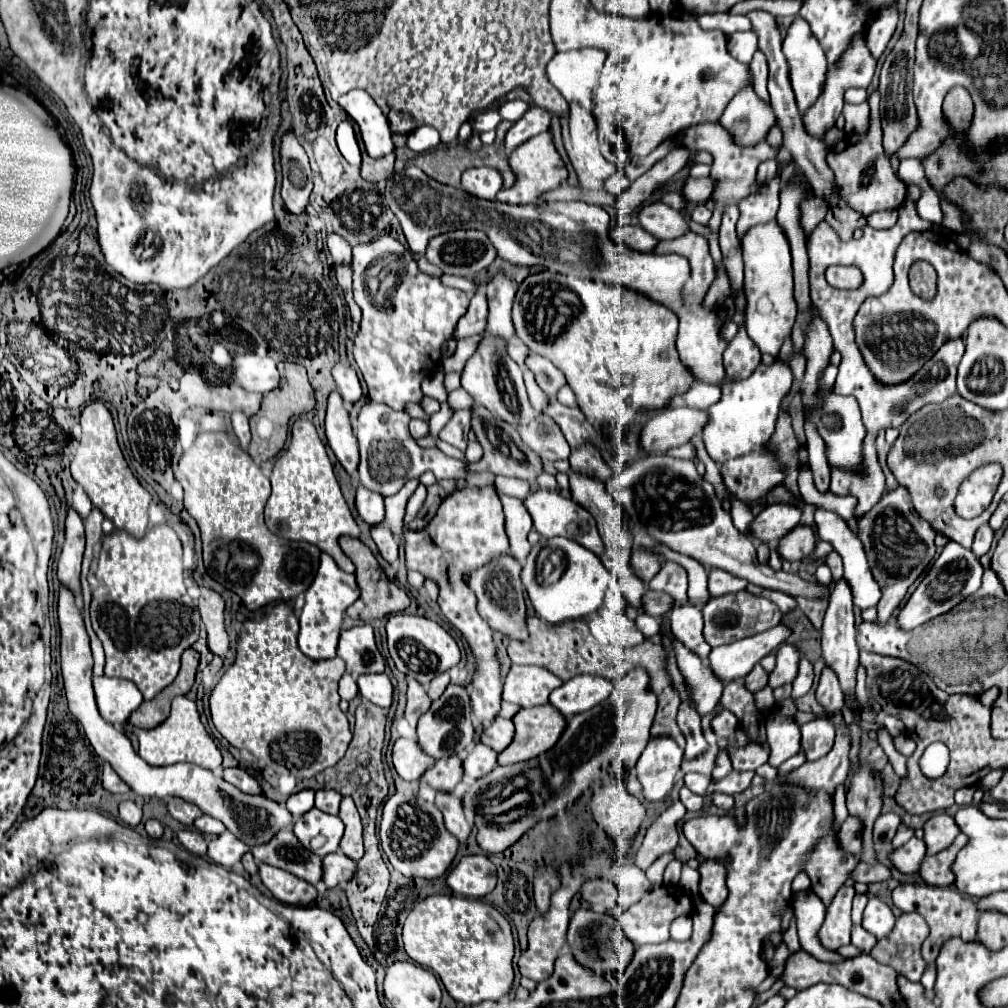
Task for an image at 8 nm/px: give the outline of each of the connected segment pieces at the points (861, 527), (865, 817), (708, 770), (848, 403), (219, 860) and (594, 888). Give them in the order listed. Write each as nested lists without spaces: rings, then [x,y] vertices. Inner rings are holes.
[[[882,497],[868,513],[858,521],[856,537],[866,547],[866,555],[870,561],[872,575],[876,577],[882,599],[878,601],[878,617],[876,623],[884,625],[894,609],[904,599],[908,587],[916,581],[916,577],[932,563],[936,547],[934,547],[934,529],[928,521],[920,519],[912,509],[910,497]],[[910,509],[910,511],[908,511]]]
[[[860,767],[854,773],[846,795],[846,805],[848,805],[848,815],[860,817],[864,825],[864,831],[862,831],[864,845],[862,845],[860,861],[868,865],[876,865],[878,859],[872,843],[872,825],[882,809],[882,781],[874,779],[868,767]]]
[[[704,753],[692,761],[682,763],[682,773],[702,773],[702,775],[712,775],[712,769],[716,767],[716,757],[718,753]]]
[[[830,393],[822,409],[816,411],[812,419],[816,421],[818,433],[822,435],[826,443],[826,457],[828,457],[830,467],[840,467],[840,469],[862,469],[864,467],[862,465],[862,439],[866,431],[864,431],[860,409],[854,397],[838,397]]]
[[[224,831],[222,835],[218,835],[216,839],[212,839],[208,843],[208,857],[216,863],[216,865],[222,865],[226,869],[232,869],[240,859],[242,855],[248,851],[250,847],[242,841],[238,841],[232,833]]]
[[[594,879],[594,881],[586,881],[580,887],[580,895],[594,909],[612,909],[618,901],[618,887],[608,881],[604,883],[600,879]]]

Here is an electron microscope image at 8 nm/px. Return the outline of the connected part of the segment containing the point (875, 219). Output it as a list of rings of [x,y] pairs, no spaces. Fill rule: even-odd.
[[[897,210],[876,211],[872,215],[866,217],[868,219],[868,225],[872,225],[874,229],[888,229],[895,225],[898,219]]]

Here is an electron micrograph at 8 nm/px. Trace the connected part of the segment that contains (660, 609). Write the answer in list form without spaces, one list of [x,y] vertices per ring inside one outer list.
[[[648,589],[644,593],[644,605],[640,607],[640,611],[644,611],[646,615],[652,615],[652,617],[658,617],[660,613],[666,613],[670,609],[670,605],[672,605],[672,599],[666,593]]]

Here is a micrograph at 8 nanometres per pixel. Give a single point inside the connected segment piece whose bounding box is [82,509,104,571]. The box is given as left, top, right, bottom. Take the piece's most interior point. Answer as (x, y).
(94, 523)

